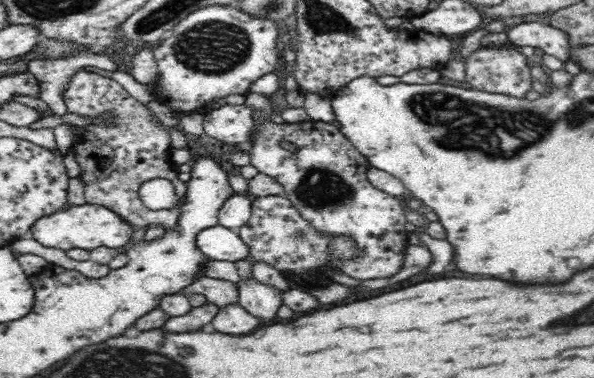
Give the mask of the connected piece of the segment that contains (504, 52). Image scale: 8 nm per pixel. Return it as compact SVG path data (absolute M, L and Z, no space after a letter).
M514 35L510 44L506 42L500 45L480 46L464 58L466 69L466 82L473 90L483 90L491 94L507 94L515 98L525 98L525 94L532 90L533 80L530 67L527 64L527 56L516 50L517 43Z

